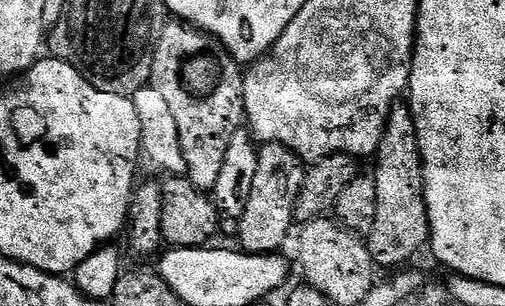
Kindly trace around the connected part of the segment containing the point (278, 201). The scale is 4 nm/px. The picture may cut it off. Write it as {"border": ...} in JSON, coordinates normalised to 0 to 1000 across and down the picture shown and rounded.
{"border":[[[537,471],[531,493],[535,520],[515,513],[509,526],[495,644],[469,725],[467,768],[475,775],[477,810],[493,830],[533,830],[554,814],[582,729],[586,647],[606,556],[594,510],[570,480]]]}

